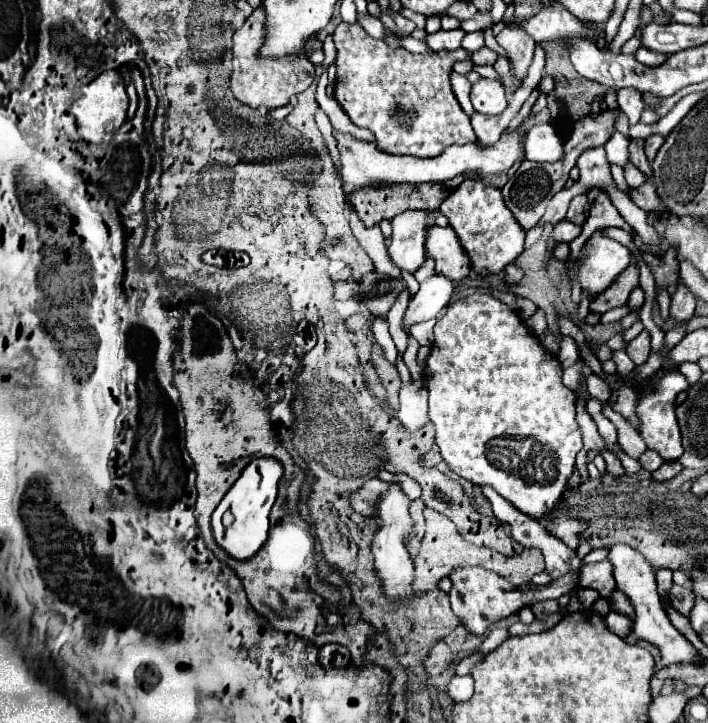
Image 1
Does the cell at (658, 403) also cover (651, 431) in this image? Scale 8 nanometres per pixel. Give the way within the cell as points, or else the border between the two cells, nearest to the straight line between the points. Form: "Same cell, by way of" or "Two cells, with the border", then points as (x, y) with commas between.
Same cell, by way of (656, 417)

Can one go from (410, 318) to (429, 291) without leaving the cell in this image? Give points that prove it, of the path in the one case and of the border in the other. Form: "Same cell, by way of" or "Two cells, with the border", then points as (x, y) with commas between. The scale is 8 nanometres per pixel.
Same cell, by way of (425, 306)

